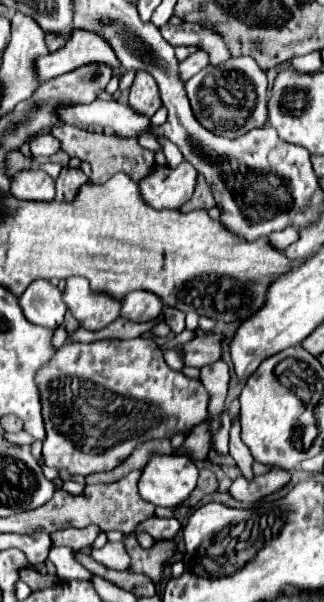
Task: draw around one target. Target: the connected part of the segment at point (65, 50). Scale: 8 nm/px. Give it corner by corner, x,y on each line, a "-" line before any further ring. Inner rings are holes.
75,30
61,50
37,60
37,74
41,80
49,80
85,64
105,64
115,72
121,68
121,62
105,38
89,30

